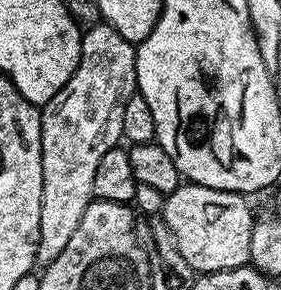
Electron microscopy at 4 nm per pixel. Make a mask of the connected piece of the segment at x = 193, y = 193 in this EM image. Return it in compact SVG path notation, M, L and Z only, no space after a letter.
M191 182L181 183L180 187L165 195L162 223L170 230L174 242L178 242L178 250L182 250L182 258L190 262L193 272L197 274L221 272L231 268L242 268L249 263L254 215L252 216L248 200L247 195L238 192L223 192Z

